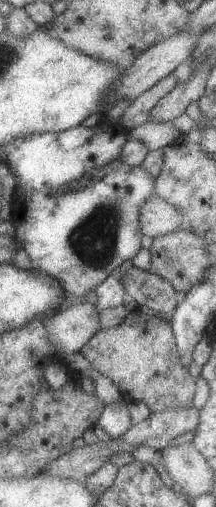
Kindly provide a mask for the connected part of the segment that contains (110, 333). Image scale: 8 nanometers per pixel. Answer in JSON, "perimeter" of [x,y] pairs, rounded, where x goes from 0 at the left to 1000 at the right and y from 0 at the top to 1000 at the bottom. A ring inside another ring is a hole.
{"perimeter":[[[620,611],[583,621],[565,639],[468,647],[366,692],[542,757],[579,787],[667,793],[704,815],[894,803],[903,746],[843,718],[778,625]]]}

